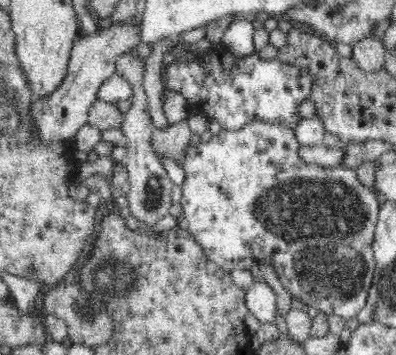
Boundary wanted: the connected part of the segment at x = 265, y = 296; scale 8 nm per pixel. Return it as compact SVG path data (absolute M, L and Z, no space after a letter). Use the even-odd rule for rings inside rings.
M257 281L245 290L245 305L262 324L274 324L277 318L276 295L265 281Z

